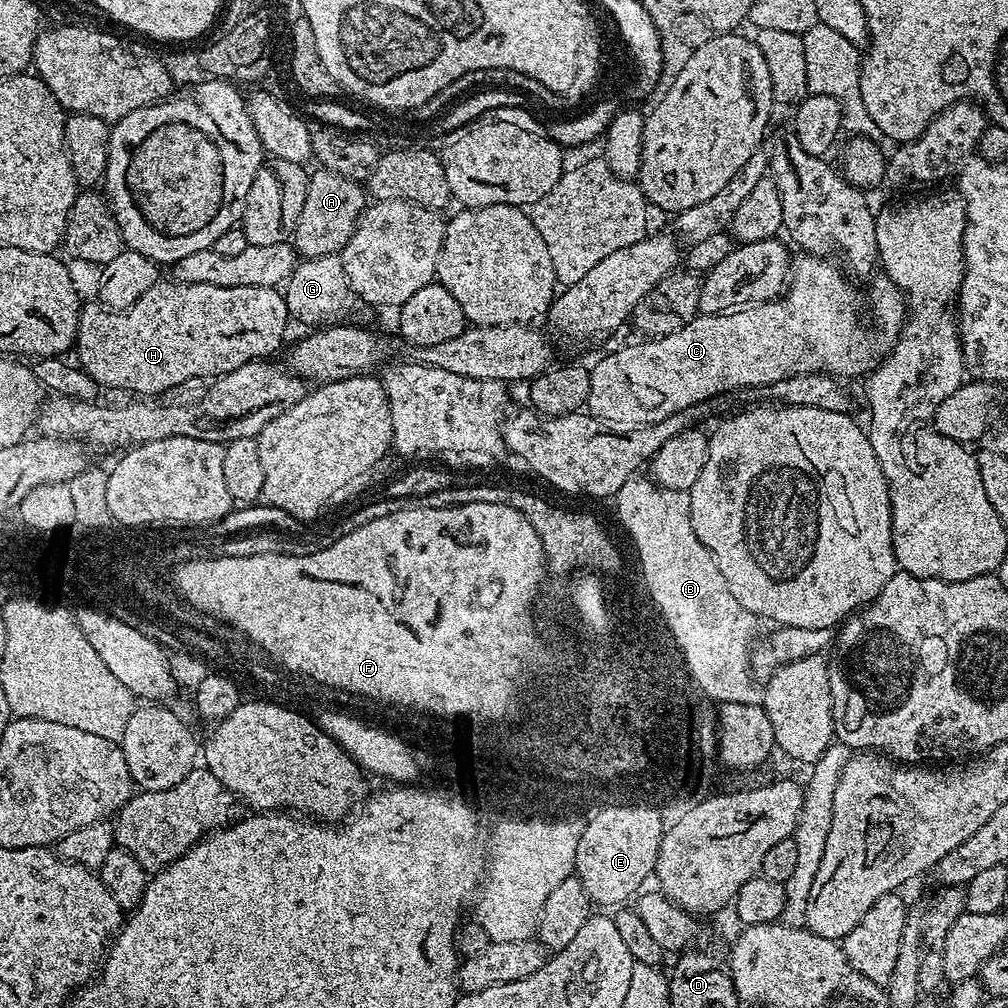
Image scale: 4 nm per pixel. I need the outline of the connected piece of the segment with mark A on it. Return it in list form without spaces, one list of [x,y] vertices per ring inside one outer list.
[[[317,167],[315,171],[308,177],[306,202],[302,202],[302,215],[298,217],[298,226],[290,241],[306,260],[339,254],[346,242],[350,242],[366,207],[366,188],[361,181],[334,174],[322,167]]]

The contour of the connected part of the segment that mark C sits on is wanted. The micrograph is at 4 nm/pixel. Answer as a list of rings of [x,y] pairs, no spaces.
[[[797,255],[788,286],[779,300],[750,304],[731,312],[720,312],[716,316],[698,315],[690,326],[682,326],[682,330],[674,330],[674,334],[640,342],[644,344],[628,344],[602,357],[590,368],[592,377],[587,411],[615,424],[653,424],[662,422],[662,418],[670,414],[686,410],[686,406],[694,406],[715,396],[723,397],[724,392],[732,392],[735,388],[763,388],[765,384],[791,376],[804,376],[807,372],[831,374],[837,378],[867,377],[879,368],[880,361],[896,345],[906,319],[904,294],[893,280],[883,274],[877,275],[868,288],[868,312],[872,315],[872,321],[864,324],[864,300],[859,290],[832,262],[822,256]]]

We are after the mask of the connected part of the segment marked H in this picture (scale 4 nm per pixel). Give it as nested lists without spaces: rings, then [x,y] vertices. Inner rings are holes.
[[[168,278],[150,286],[134,306],[124,312],[113,312],[99,303],[85,303],[80,309],[79,330],[76,332],[74,353],[79,367],[100,386],[125,388],[132,394],[168,392],[187,380],[199,376],[215,378],[251,360],[272,358],[284,340],[284,331],[290,325],[288,307],[283,291],[262,286],[206,286],[205,284],[178,284]]]

